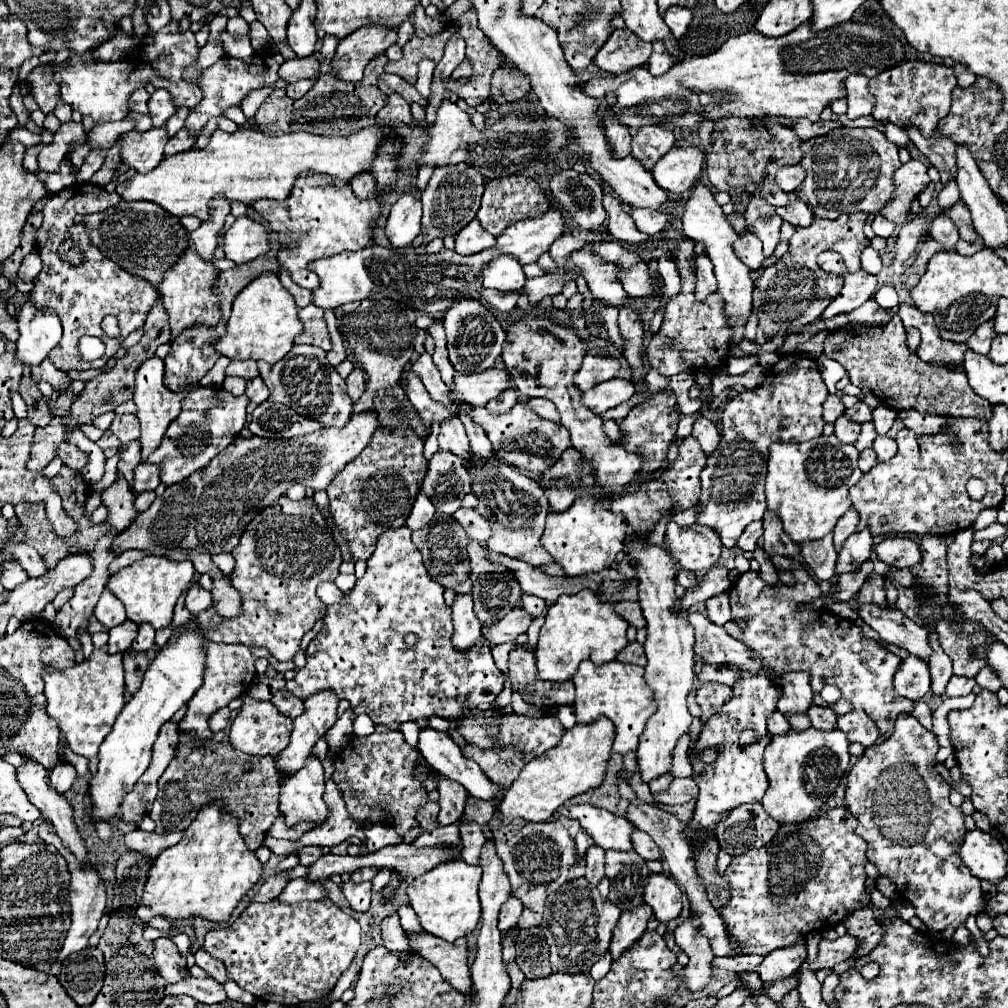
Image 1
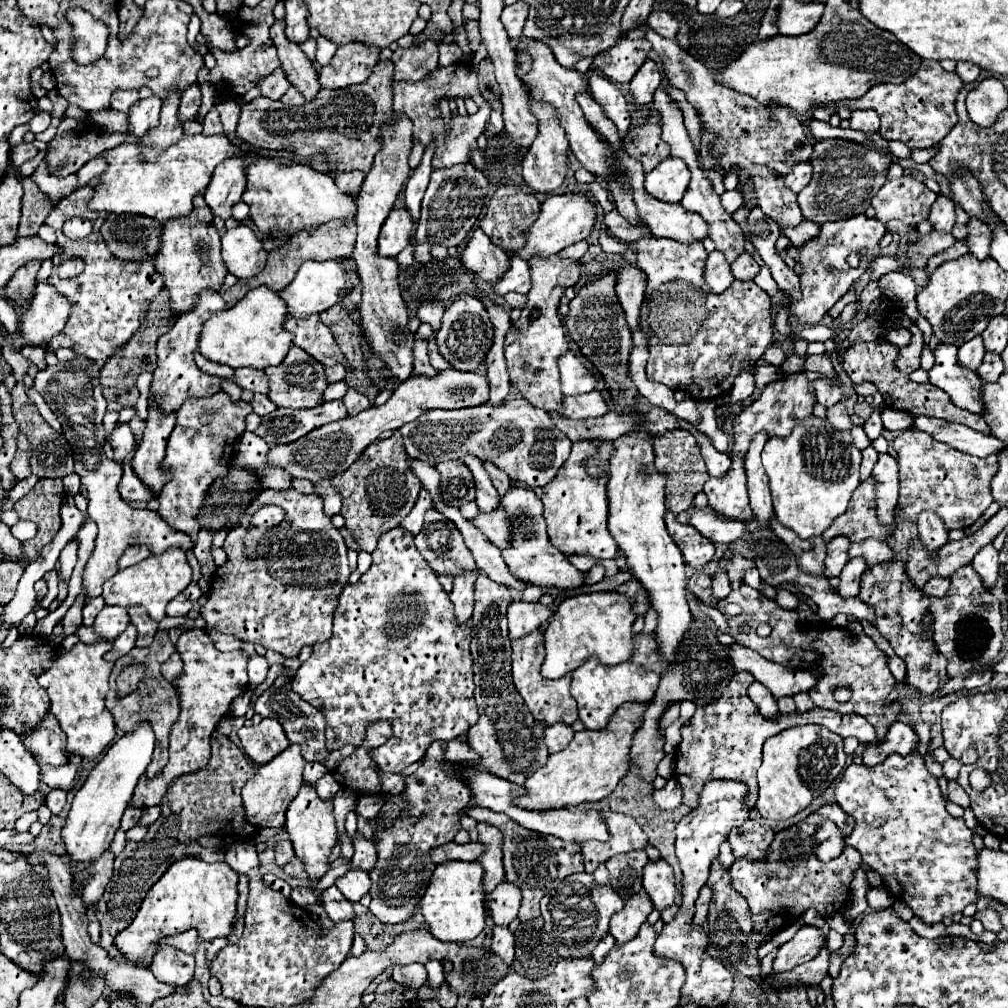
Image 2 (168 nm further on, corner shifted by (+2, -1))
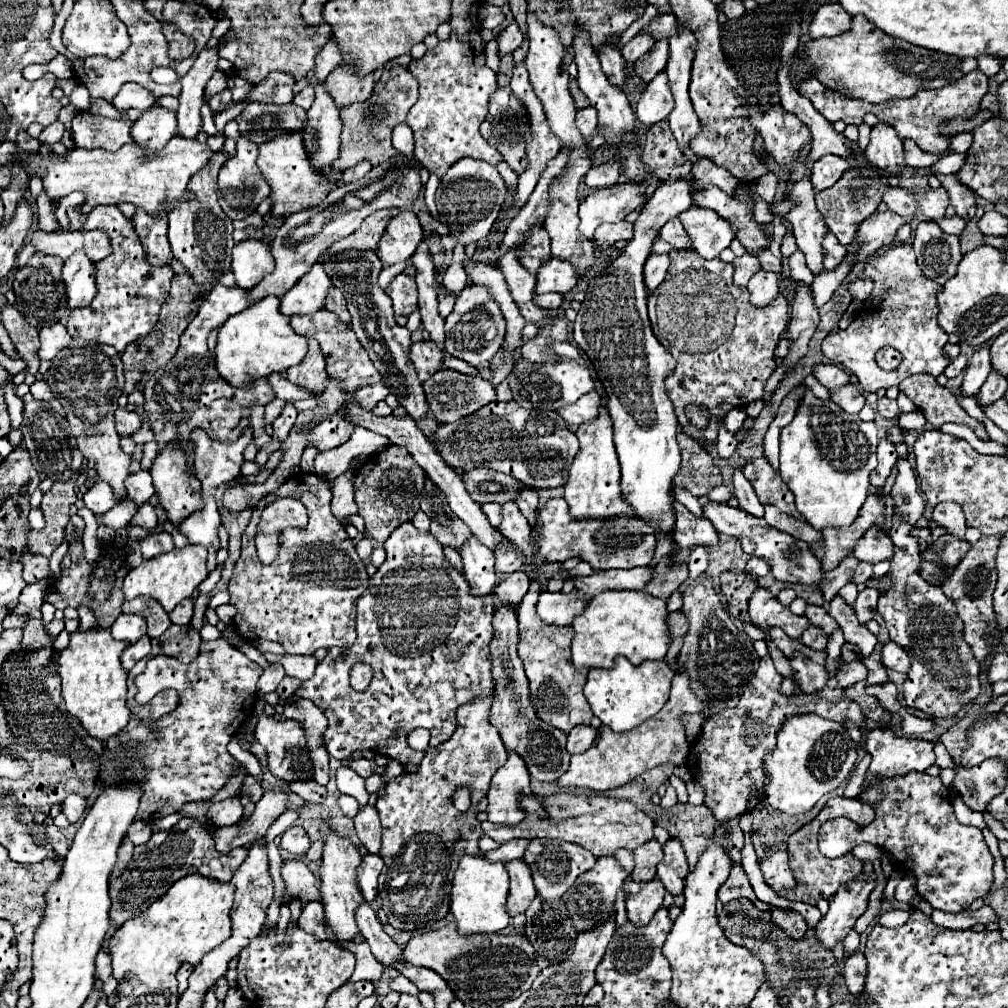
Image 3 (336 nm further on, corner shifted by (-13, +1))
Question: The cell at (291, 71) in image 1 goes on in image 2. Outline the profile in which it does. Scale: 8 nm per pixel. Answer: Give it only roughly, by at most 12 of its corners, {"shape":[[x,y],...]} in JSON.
{"shape":[[284,69],[258,81],[264,97],[280,99],[290,81]]}

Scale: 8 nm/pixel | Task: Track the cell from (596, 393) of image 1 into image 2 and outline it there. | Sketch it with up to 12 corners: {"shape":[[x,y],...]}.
{"shape":[[602,391],[564,397],[560,415],[600,417],[610,411]]}

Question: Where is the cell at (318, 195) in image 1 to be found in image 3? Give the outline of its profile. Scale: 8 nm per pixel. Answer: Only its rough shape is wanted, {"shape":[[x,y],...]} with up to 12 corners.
{"shape":[[301,135],[259,145],[275,217],[315,207],[335,185]]}

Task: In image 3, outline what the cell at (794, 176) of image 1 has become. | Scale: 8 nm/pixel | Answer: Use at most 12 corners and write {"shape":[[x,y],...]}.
{"shape":[[825,155],[815,163],[815,191],[831,187],[851,167],[851,161]]}

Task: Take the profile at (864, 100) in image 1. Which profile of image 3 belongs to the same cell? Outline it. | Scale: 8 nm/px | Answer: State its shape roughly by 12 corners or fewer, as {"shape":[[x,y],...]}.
{"shape":[[885,123],[871,129],[863,155],[869,167],[901,175],[901,139]]}

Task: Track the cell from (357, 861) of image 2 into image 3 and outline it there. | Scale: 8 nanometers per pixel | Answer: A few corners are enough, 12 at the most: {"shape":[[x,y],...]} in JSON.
{"shape":[[363,805],[355,815],[355,831],[369,853],[381,845],[379,813]]}

